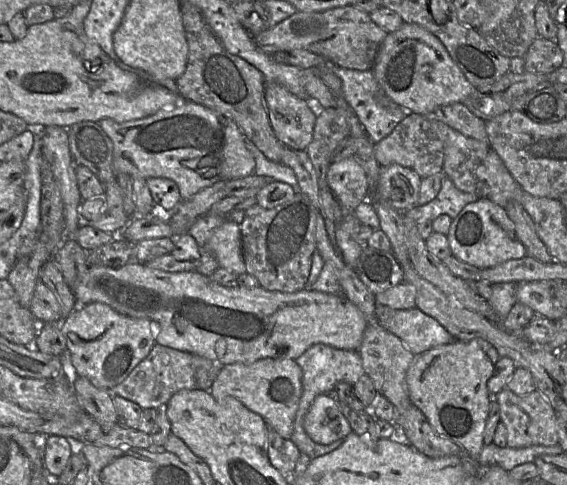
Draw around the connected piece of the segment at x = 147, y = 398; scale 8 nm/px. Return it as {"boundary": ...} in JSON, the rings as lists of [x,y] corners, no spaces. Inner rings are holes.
{"boundary":[[[155,343],[149,354],[141,360],[129,375],[108,391],[137,403],[142,409],[164,408],[178,391],[196,388],[193,370],[193,354]]]}

